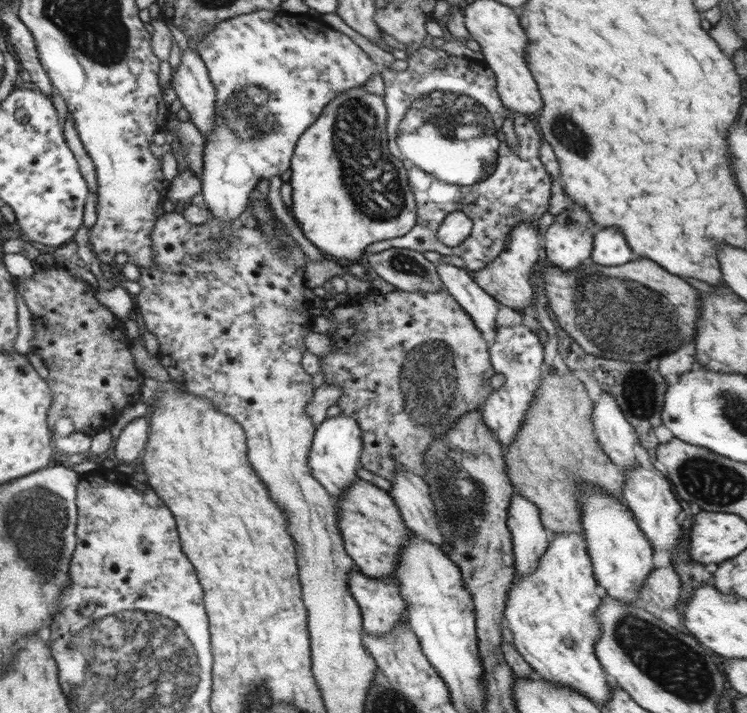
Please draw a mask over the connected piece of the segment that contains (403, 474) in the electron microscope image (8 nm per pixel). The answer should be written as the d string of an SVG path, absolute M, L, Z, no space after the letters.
M398 470L388 493L398 505L407 528L444 550L445 538L438 530L433 498L430 498L430 489L425 480L412 472Z

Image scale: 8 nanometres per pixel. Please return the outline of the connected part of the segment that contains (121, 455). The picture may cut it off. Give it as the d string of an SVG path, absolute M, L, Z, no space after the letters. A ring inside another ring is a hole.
M142 416L128 422L114 446L115 463L134 463L144 452L148 438L149 418Z

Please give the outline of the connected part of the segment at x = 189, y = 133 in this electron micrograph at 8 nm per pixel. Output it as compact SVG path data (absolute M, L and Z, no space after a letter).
M170 117L168 131L176 130L176 135L183 149L184 154L188 157L189 166L192 172L200 178L203 167L203 154L205 140L199 132L199 128L191 121L182 121L176 117Z

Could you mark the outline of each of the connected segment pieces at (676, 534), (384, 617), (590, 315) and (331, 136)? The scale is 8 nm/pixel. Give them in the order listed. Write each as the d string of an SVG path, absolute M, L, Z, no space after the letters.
M639 463L636 468L626 470L625 474L626 482L623 485L623 500L633 512L638 526L651 542L652 550L666 550L671 558L672 552L679 548L680 536L683 533L682 524L678 522L678 518L681 518L682 507L674 497L665 474L662 474L656 468L646 470Z
M358 571L349 572L349 591L356 600L362 612L364 632L372 636L389 633L398 625L407 622L406 601L399 593L399 587L394 577L372 578Z
M638 258L620 266L602 266L594 262L565 271L550 265L542 273L544 290L549 306L556 314L555 322L580 345L586 354L602 358L616 358L626 362L649 362L681 344L696 338L697 318L701 308L698 289L676 274L670 274L653 260Z
M363 85L337 94L312 126L298 140L291 158L292 187L290 214L304 236L323 255L344 265L358 263L369 244L408 234L416 224L416 201L406 167L388 150L387 108L383 96L370 94Z

